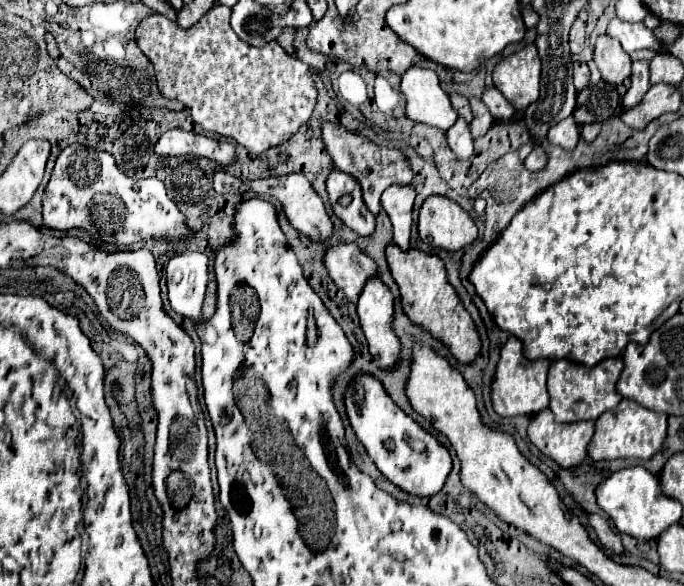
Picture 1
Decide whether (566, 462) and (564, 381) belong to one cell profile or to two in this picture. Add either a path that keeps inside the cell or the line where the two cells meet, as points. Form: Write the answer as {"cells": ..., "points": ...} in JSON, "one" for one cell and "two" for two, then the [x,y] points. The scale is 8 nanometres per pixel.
{"cells":"two","points":[[549,407],[549,410],[552,410],[552,413],[555,415],[555,420],[557,420],[557,422],[569,423],[578,421],[594,421]]}

